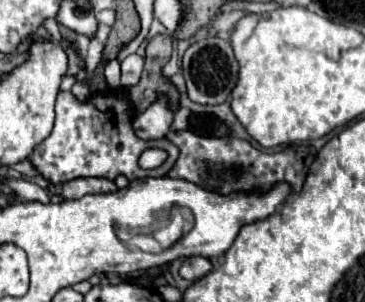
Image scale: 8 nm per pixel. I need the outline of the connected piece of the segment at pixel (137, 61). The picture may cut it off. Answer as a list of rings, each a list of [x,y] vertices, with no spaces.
[[[131,54],[121,62],[121,82],[125,88],[135,86],[141,80],[143,72],[143,58],[139,54]]]

